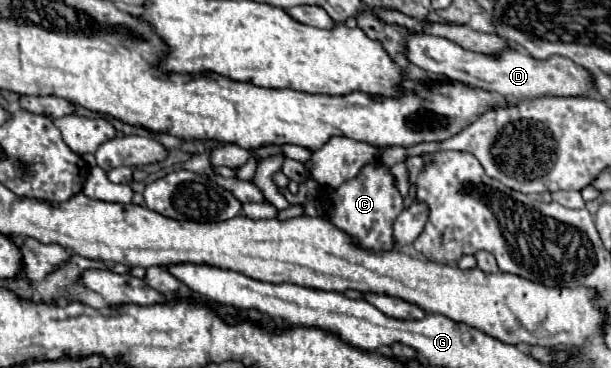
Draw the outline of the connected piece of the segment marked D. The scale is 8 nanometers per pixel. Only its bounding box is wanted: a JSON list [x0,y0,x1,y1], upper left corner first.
[403,34,593,100]

